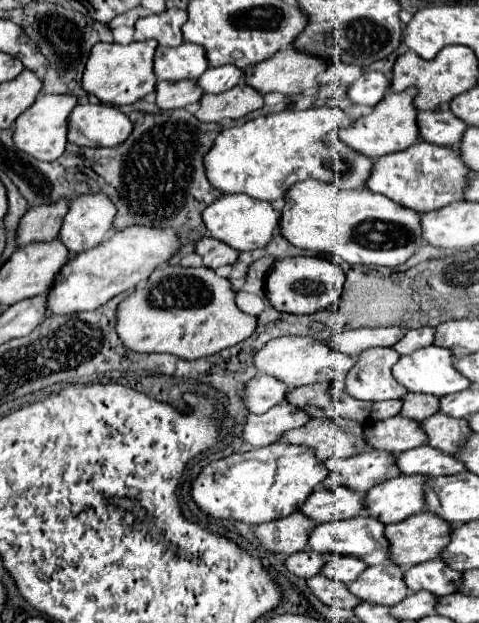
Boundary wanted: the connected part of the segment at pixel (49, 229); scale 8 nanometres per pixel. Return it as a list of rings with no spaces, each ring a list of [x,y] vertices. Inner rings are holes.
[[[63,199],[53,205],[31,207],[19,221],[17,247],[39,241],[53,241],[61,229],[65,213],[67,213],[67,201]]]

